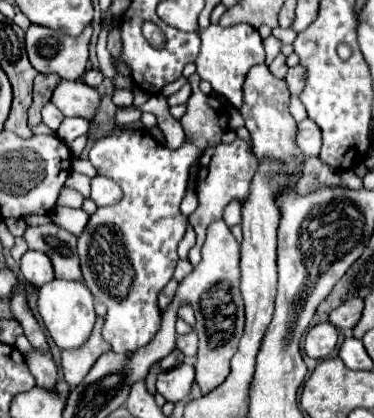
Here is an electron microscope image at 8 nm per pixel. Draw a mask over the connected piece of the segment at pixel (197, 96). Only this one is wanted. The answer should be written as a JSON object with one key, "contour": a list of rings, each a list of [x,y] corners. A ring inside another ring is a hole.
{"contour":[[[192,74],[188,82],[192,86],[192,96],[188,100],[186,114],[180,118],[186,138],[200,148],[216,146],[228,128],[228,112],[214,96],[200,90],[198,74]]]}

